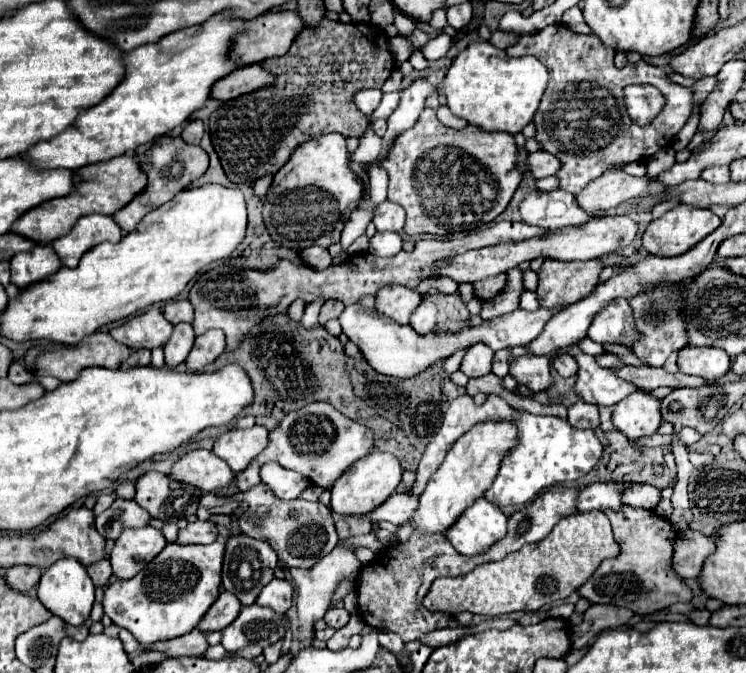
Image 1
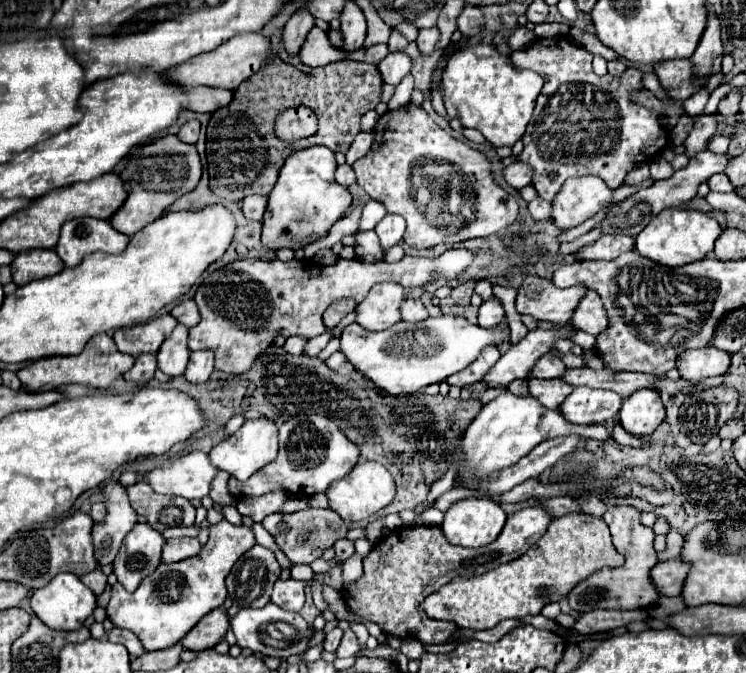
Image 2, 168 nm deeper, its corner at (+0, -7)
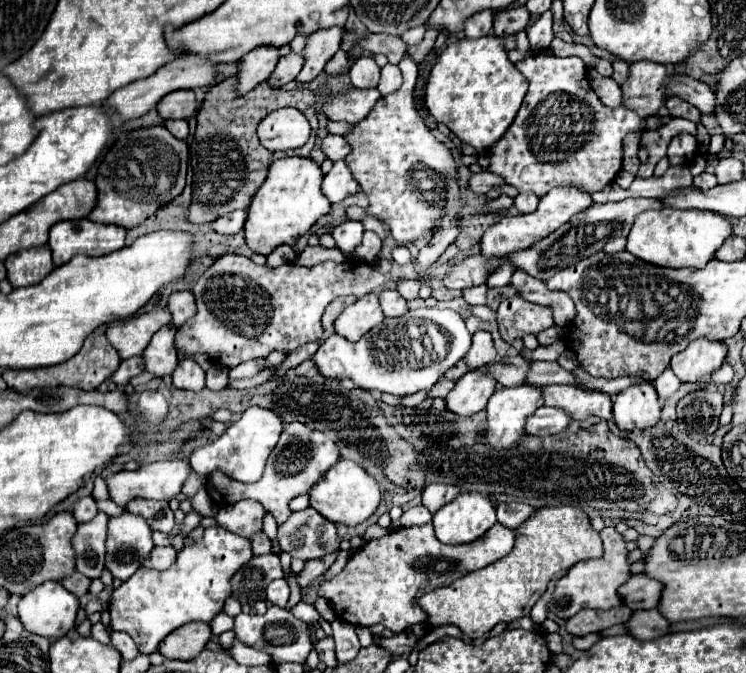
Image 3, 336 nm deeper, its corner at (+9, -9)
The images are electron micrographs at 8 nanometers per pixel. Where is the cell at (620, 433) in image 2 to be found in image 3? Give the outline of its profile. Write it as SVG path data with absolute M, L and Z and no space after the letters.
M548 385L542 387L544 405L566 409L576 421L588 415L598 415L606 421L612 419L612 399L600 391L582 391L572 385Z

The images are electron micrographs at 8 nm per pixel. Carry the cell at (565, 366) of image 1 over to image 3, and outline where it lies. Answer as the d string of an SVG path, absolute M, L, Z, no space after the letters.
M508 355L502 357L498 363L490 365L488 369L492 377L504 387L518 387L526 383L526 373L530 371L530 361L522 355Z

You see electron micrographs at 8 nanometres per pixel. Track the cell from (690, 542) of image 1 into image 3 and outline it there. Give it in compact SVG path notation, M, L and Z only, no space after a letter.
M644 573L632 575L618 591L624 599L624 605L630 609L654 609L660 603L664 585Z

